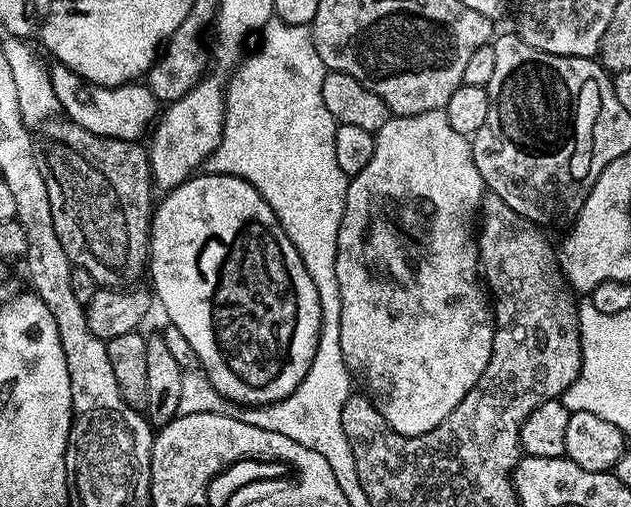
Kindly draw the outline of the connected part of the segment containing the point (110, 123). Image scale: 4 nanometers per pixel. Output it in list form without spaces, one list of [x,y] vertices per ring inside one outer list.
[[[61,65],[51,66],[49,72],[54,97],[58,100],[61,110],[66,110],[69,122],[83,127],[88,133],[103,135],[109,139],[138,141],[143,138],[141,135],[146,130],[146,134],[151,130],[152,124],[159,118],[159,99],[141,82],[126,83],[121,87],[97,87],[95,83],[87,82],[80,85],[78,76]]]

